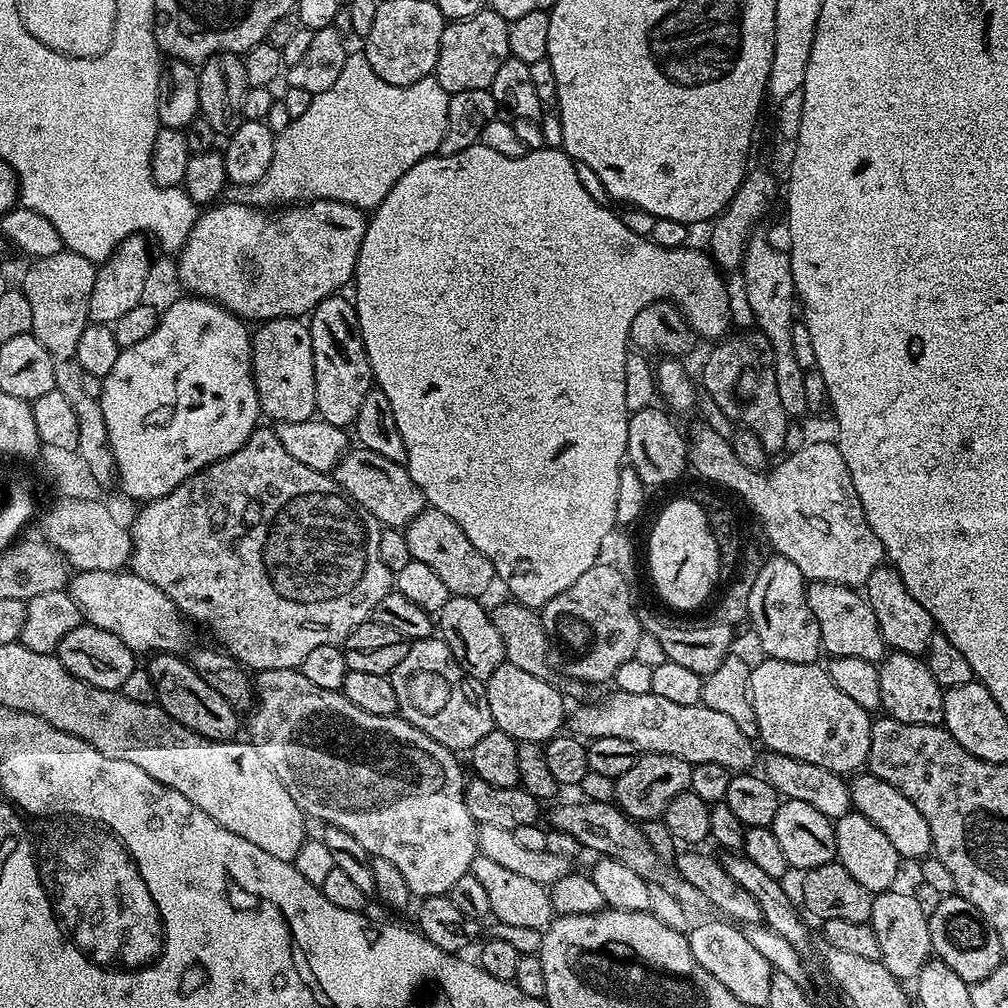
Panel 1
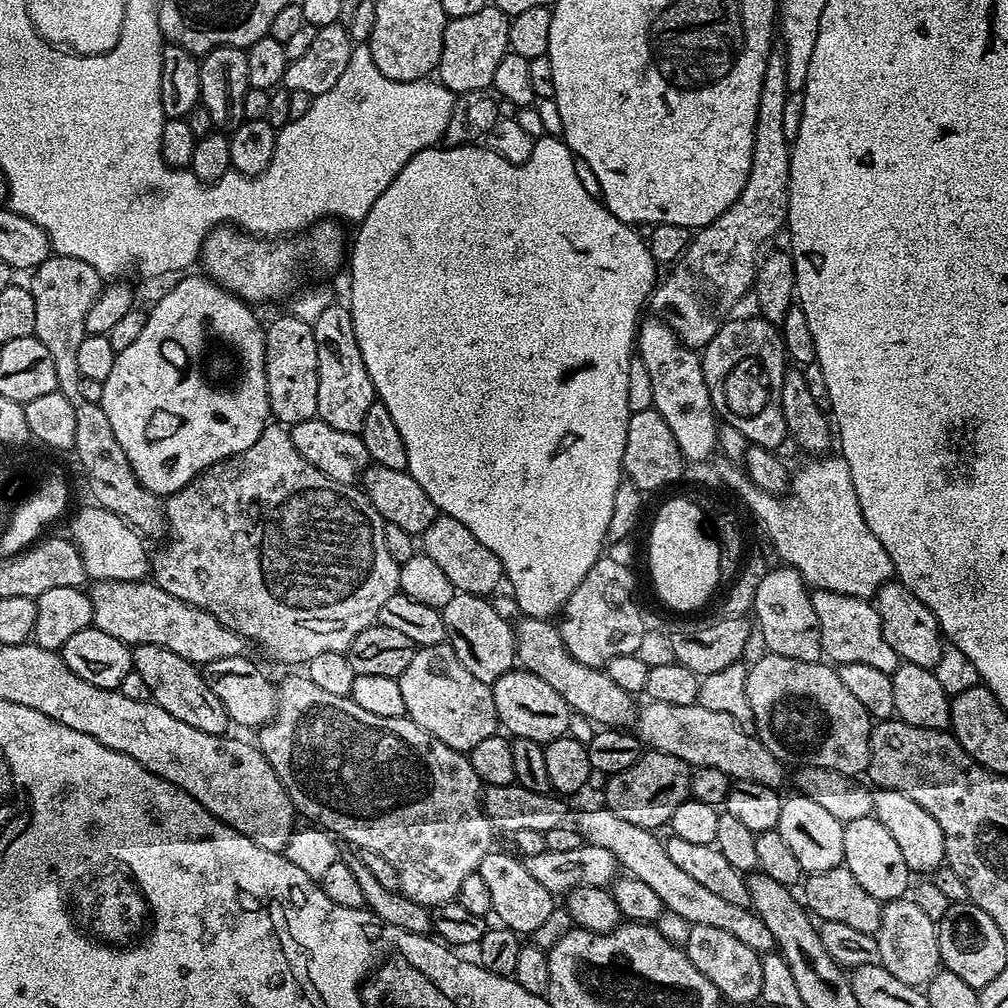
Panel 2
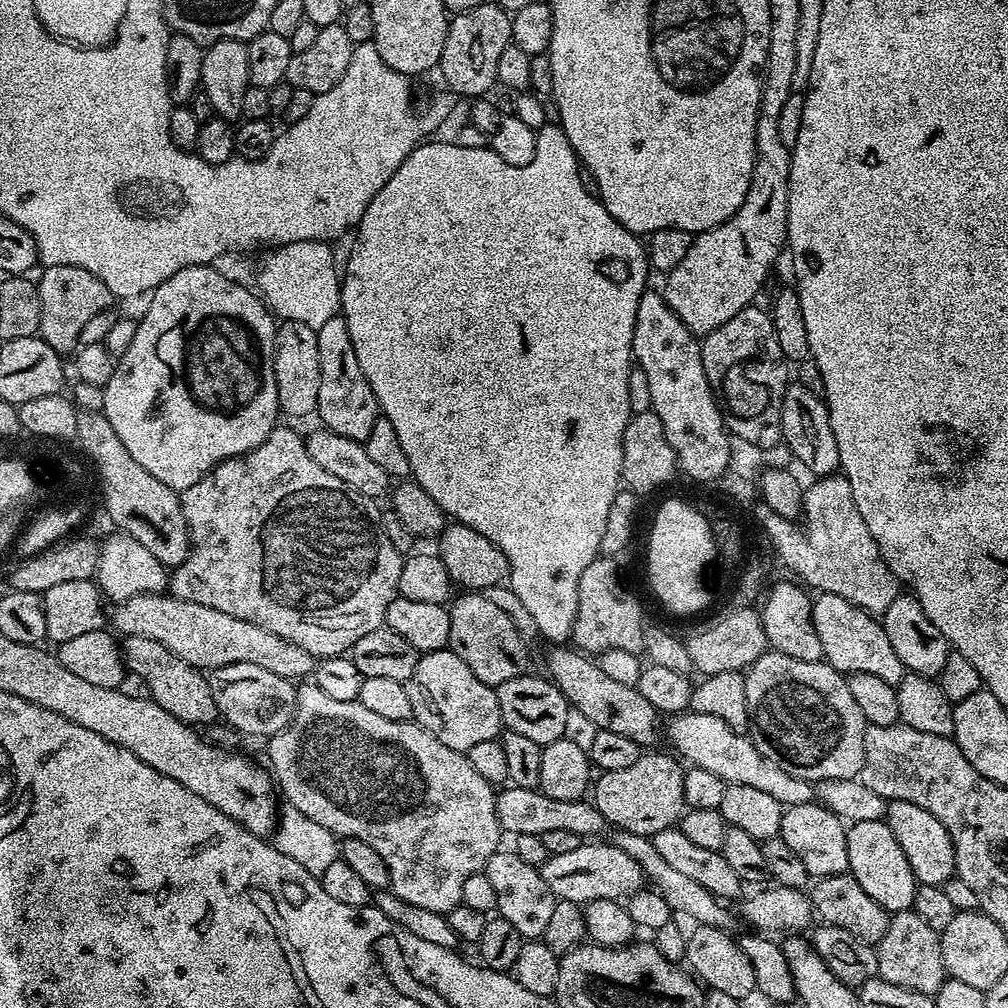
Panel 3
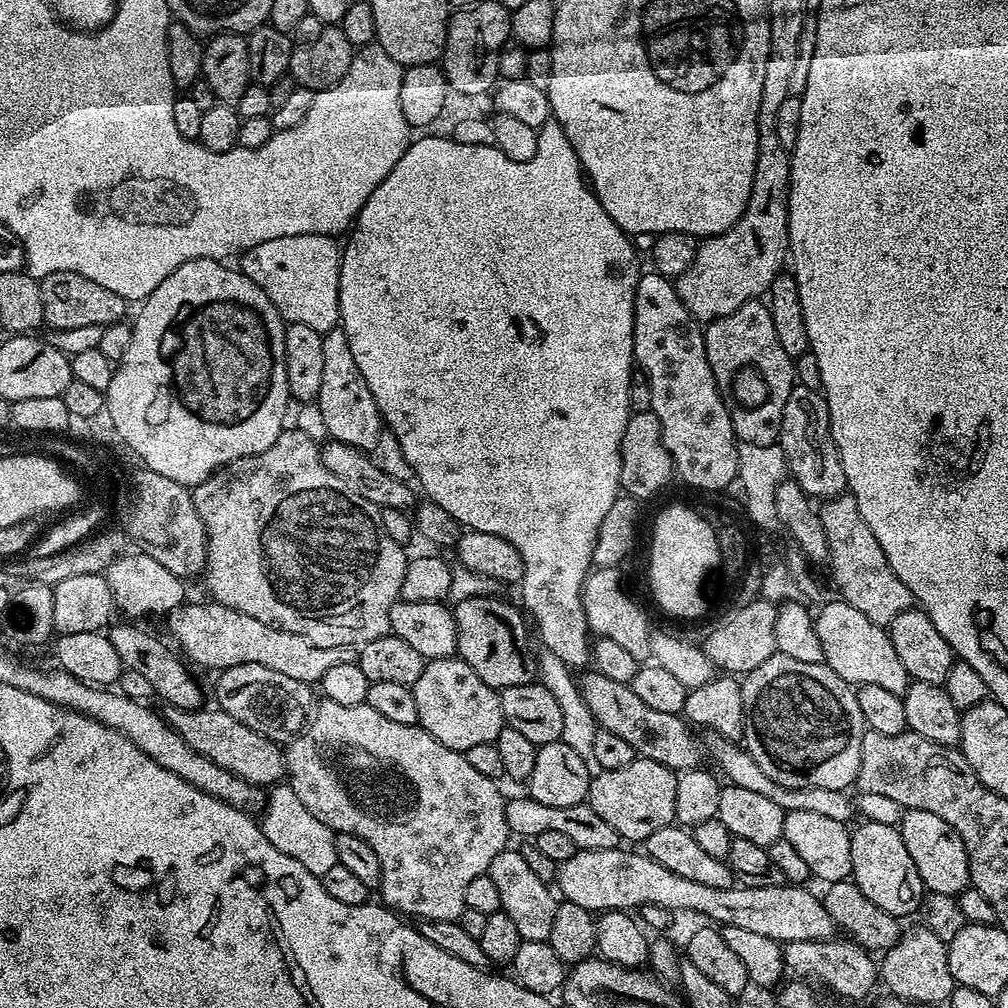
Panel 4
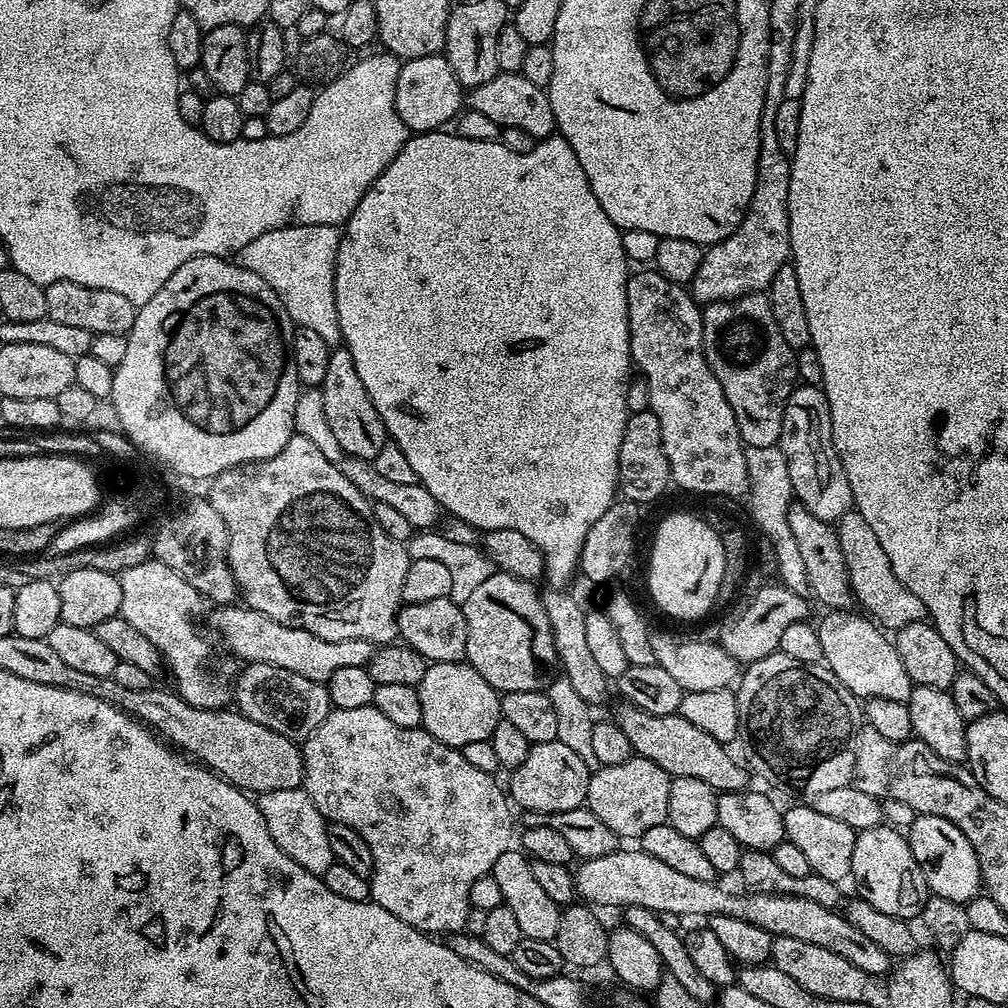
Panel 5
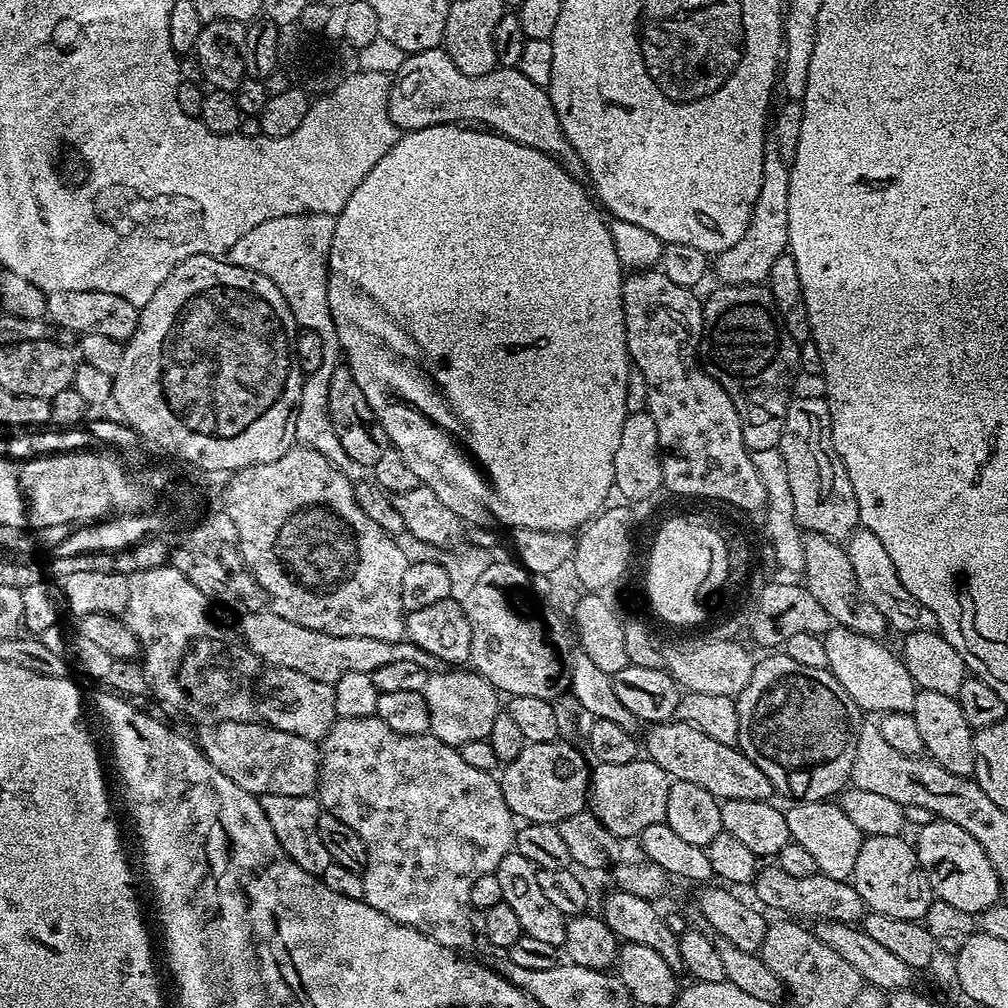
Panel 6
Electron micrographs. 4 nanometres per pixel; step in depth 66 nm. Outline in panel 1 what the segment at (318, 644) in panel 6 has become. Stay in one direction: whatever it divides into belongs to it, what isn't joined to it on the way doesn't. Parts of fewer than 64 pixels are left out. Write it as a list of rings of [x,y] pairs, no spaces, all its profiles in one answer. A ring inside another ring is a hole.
[[[131,570],[76,572],[66,590],[80,607],[80,615],[87,623],[110,630],[110,634],[114,634],[114,638],[122,638],[122,642],[126,642],[134,654],[180,654],[185,651],[184,647],[189,647],[189,621],[181,616],[174,602],[170,602],[170,598],[166,598],[158,586],[146,582],[146,578],[137,576]]]

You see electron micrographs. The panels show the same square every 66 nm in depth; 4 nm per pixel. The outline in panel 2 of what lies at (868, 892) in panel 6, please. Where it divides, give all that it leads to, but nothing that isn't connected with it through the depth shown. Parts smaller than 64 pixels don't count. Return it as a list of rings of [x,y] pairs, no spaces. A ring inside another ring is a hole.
[[[875,816],[854,818],[845,823],[842,850],[843,867],[848,868],[850,874],[854,874],[854,879],[876,900],[881,902],[898,900],[909,891],[910,873],[906,866],[906,858],[902,858],[902,849],[886,831],[886,826],[882,826],[882,822],[878,822]]]

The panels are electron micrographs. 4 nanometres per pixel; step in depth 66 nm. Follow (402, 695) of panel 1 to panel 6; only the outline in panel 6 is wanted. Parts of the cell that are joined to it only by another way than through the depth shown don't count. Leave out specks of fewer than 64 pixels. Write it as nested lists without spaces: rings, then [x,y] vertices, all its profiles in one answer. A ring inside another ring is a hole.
[[[437,670],[429,675],[423,693],[430,710],[431,735],[451,748],[459,748],[466,742],[487,740],[494,718],[498,718],[502,711],[501,693],[474,670]]]

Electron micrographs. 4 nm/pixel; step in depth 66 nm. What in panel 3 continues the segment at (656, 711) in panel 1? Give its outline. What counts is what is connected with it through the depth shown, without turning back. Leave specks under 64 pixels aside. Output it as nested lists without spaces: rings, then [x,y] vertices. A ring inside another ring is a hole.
[[[691,710],[677,712],[666,724],[666,740],[676,749],[677,757],[683,758],[691,767],[711,770],[724,780],[725,785],[741,784],[755,786],[765,794],[778,798],[785,806],[811,804],[817,799],[813,781],[794,778],[794,774],[786,774],[786,770],[778,770],[770,758],[762,758],[754,746],[754,742],[743,732],[736,732],[722,718],[714,718],[714,714],[698,714]]]

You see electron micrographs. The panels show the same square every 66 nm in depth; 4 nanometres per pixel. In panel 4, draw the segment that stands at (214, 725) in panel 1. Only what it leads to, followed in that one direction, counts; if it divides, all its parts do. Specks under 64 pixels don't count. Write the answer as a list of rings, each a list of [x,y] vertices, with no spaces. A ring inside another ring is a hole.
[[[113,623],[106,632],[110,642],[114,642],[114,650],[118,650],[118,658],[123,662],[124,667],[139,670],[150,681],[153,693],[165,700],[163,702],[165,705],[186,710],[201,707],[205,703],[204,692],[200,689],[199,682],[192,677],[193,669],[175,651],[172,653],[154,633],[139,628],[136,625],[139,623],[124,623],[128,624]]]

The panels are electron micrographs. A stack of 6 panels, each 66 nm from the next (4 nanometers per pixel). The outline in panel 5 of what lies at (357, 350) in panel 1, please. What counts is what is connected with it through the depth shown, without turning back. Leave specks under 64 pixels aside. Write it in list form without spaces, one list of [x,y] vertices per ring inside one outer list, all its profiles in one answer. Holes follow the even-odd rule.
[[[343,346],[332,348],[330,362],[326,365],[326,378],[320,393],[326,406],[326,422],[330,422],[330,430],[338,446],[344,451],[345,457],[370,462],[376,457],[378,450],[382,450],[382,446],[390,443],[386,426],[378,410],[374,410],[366,386],[362,386],[362,378],[358,378],[354,358],[350,358],[347,348]]]

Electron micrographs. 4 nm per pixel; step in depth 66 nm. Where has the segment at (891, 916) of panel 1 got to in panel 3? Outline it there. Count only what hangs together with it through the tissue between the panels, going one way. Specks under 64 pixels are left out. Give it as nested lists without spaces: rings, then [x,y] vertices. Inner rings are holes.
[[[913,910],[897,912],[889,919],[886,934],[875,945],[875,949],[878,975],[886,982],[894,982],[894,986],[906,986],[931,996],[946,979],[939,935]]]

